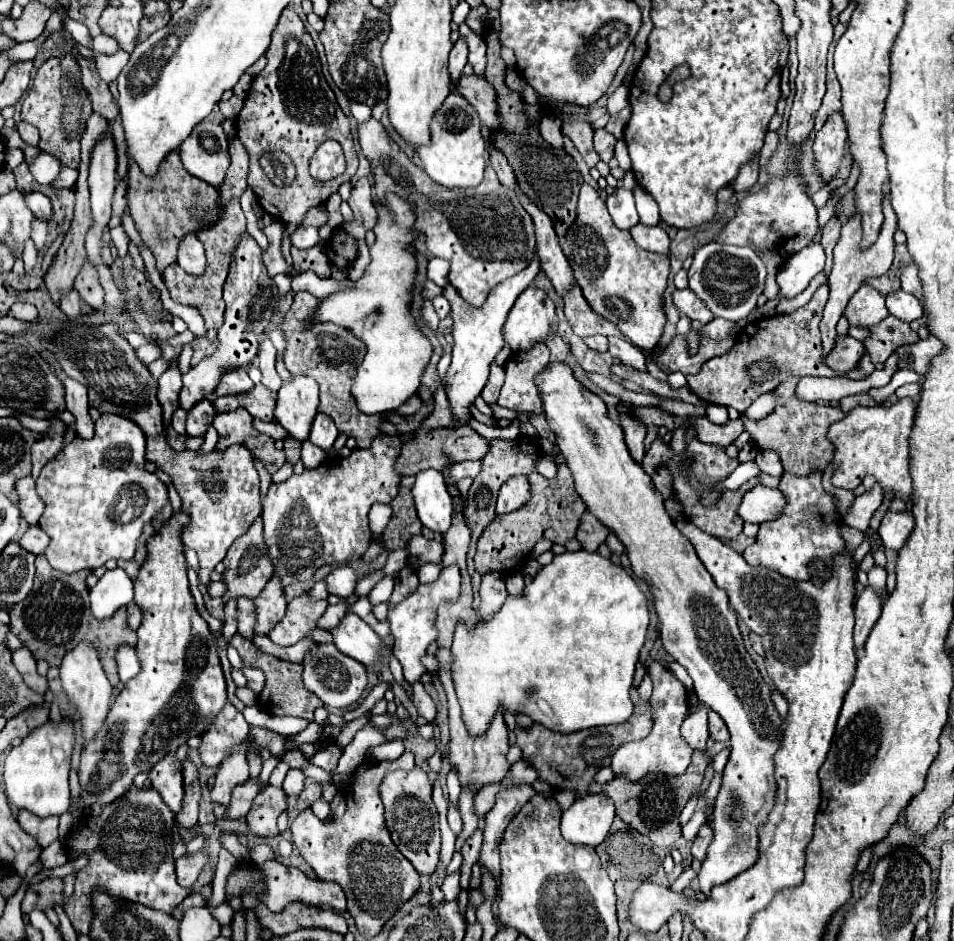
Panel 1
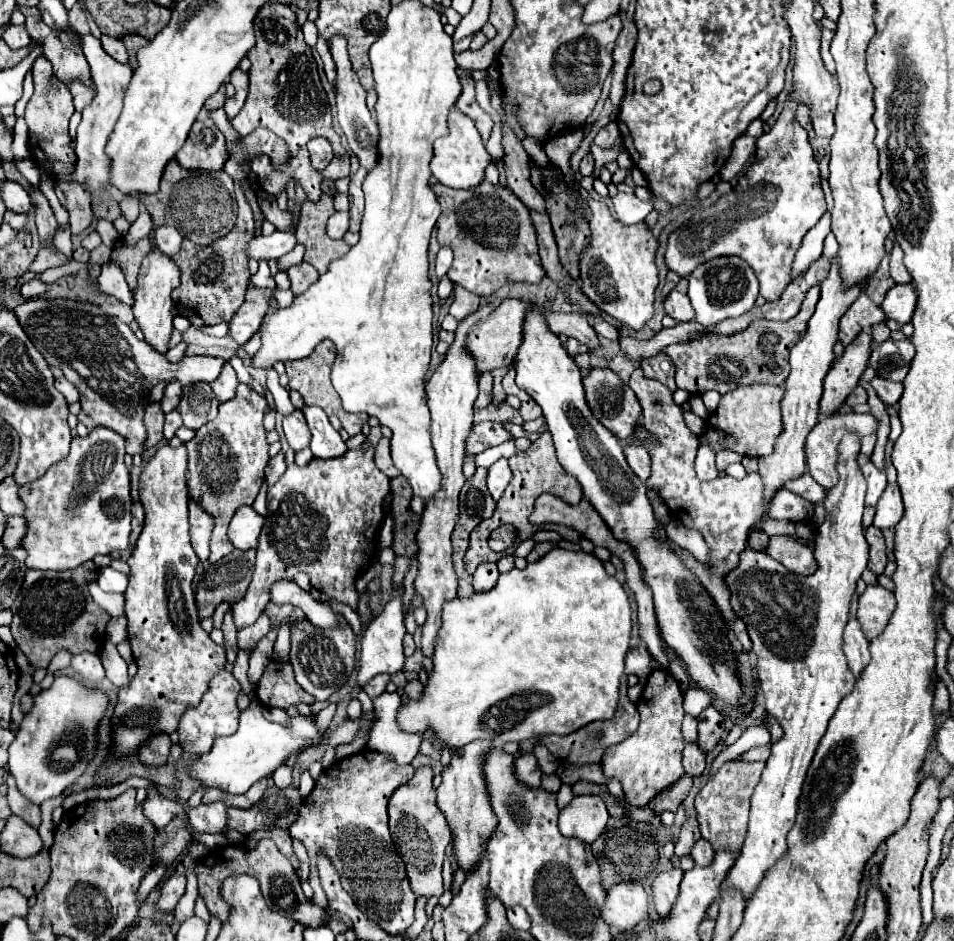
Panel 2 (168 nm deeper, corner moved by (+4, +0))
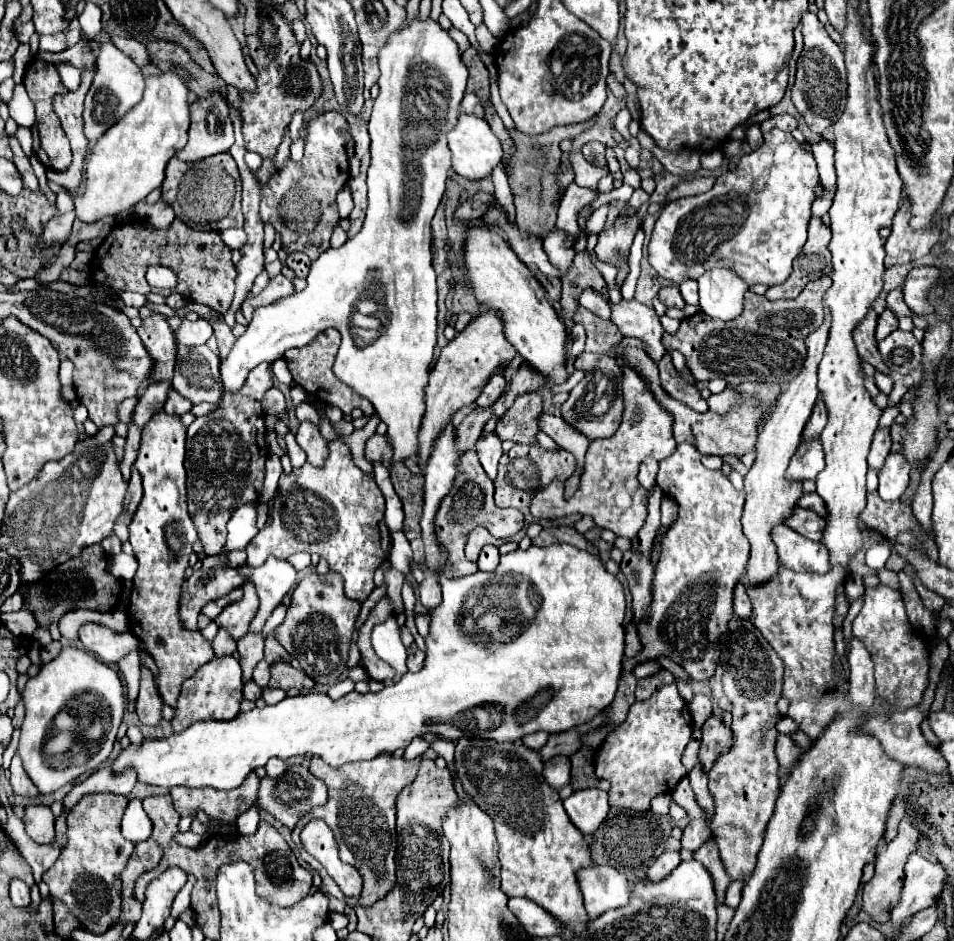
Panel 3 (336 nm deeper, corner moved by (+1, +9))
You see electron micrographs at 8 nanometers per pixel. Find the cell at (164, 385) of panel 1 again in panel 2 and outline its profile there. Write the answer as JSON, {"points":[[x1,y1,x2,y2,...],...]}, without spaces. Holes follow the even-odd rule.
{"points":[[159,402,149,404,147,406,147,414,145,414,145,424,147,424,149,440,145,444,145,450,153,448,163,438,163,420,165,420,165,414,161,412,161,404]]}

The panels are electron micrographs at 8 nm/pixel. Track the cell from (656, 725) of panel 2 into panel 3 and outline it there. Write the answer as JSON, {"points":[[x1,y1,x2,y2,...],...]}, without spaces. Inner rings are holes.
{"points":[[676,683,662,687,648,701,634,703,622,725,602,743,594,757,598,779,610,781,610,805,634,811,648,811,656,795,672,793,686,775,682,753,692,739,692,717,688,703,680,697]]}

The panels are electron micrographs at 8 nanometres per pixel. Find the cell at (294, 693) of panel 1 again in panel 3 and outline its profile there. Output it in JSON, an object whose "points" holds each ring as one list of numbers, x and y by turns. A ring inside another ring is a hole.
{"points":[[272,665,270,671,272,671,270,683,268,683,270,689,284,689,284,691,288,691,290,687,298,687,298,689,304,687,306,673,294,669,292,665]]}

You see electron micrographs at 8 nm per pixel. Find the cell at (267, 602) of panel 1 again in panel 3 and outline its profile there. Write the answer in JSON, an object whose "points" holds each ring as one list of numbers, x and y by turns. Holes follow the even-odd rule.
{"points":[[244,635,238,641,238,653,240,653,242,681,248,683,252,679,252,669,264,657,264,639,262,639,262,635]]}

